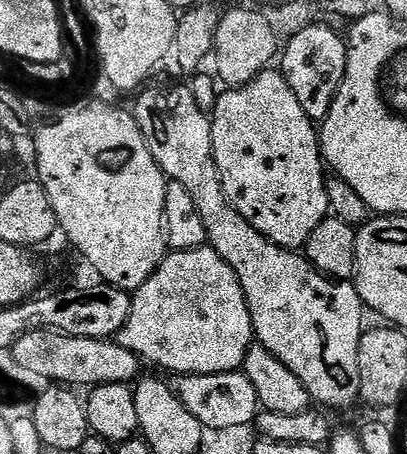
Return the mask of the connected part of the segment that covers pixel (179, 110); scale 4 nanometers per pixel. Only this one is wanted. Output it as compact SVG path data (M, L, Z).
M174 85L171 89L149 89L137 94L138 106L133 106L132 109L134 117L152 151L152 159L156 159L162 173L167 179L183 185L188 195L192 195L196 211L200 211L200 219L204 219L208 245L219 253L220 258L237 275L247 299L257 344L272 351L272 355L276 355L276 359L280 359L280 363L284 363L284 367L288 367L288 371L292 371L292 375L296 375L296 379L300 379L300 383L308 387L308 395L315 406L335 411L334 409L350 409L354 404L359 404L358 352L364 332L364 306L358 288L350 281L336 281L325 277L301 252L281 249L276 243L260 235L260 231L256 231L256 227L252 227L252 223L248 223L248 219L240 215L240 211L230 206L230 200L224 195L212 151L210 117L207 110L205 113L198 106L193 91L182 85Z

